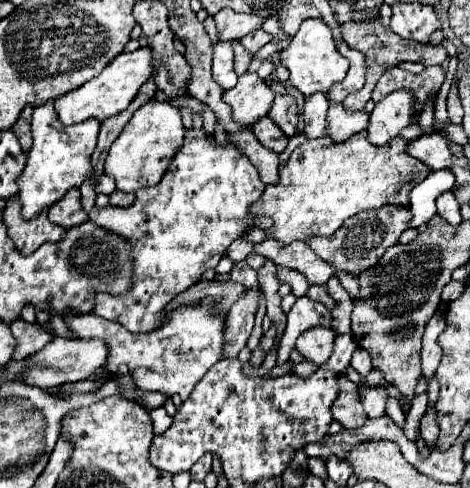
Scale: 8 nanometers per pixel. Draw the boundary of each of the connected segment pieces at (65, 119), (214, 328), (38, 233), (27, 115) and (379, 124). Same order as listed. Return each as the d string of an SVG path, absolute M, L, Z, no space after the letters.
M139 48L131 54L127 54L127 52L119 54L111 64L107 64L107 68L97 78L89 80L81 88L55 100L55 108L61 116L61 122L63 124L79 124L89 118L97 118L103 122L103 120L123 112L129 106L129 102L135 98L139 88L153 76L155 68L157 66L153 66L153 54L149 48Z
M205 300L205 304L197 304L197 308L175 308L171 312L171 320L149 334L133 334L121 324L103 320L97 314L67 314L65 322L77 338L101 338L107 342L109 372L117 372L119 366L127 366L141 390L161 392L165 396L179 394L181 400L187 400L205 372L223 358L225 316L227 312L213 312L213 300Z
M11 198L9 204L5 204L3 222L21 254L33 254L41 244L49 240L57 242L65 234L61 226L49 222L47 212L41 212L35 220L21 220L21 204L17 204L17 198Z
M27 106L23 112L21 112L21 118L17 120L17 124L11 128L15 132L15 136L19 138L19 144L25 152L29 152L29 148L33 146L33 138L31 138L31 132L29 132L29 120L31 120L31 114L33 114L33 108Z
M397 90L377 102L375 110L371 112L369 120L369 142L371 144L389 144L393 138L399 136L403 128L413 122L417 114L417 100L413 92Z

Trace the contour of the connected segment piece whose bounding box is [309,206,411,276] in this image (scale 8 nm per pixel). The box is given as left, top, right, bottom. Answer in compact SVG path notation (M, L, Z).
M385 206L385 208L361 212L349 220L345 220L345 224L333 236L327 236L327 238L317 236L309 242L309 246L325 262L335 264L337 268L343 268L357 276L359 272L365 272L371 266L375 266L379 262L379 258L385 254L385 250L399 242L401 232L409 228L409 220L411 220L411 210L399 208L399 206Z

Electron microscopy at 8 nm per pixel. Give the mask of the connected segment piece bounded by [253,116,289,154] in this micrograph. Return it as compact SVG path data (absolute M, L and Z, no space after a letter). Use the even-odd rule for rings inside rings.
M267 116L263 120L259 120L257 124L253 124L253 134L257 136L257 140L265 148L269 148L269 150L273 150L277 154L281 154L287 148L287 142L289 142L289 138Z

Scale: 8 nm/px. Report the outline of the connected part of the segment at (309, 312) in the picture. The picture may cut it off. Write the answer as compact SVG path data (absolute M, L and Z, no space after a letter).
M307 296L299 298L287 316L287 328L279 346L279 364L287 362L287 352L295 348L295 340L299 334L313 326L331 326L331 312L321 304Z

